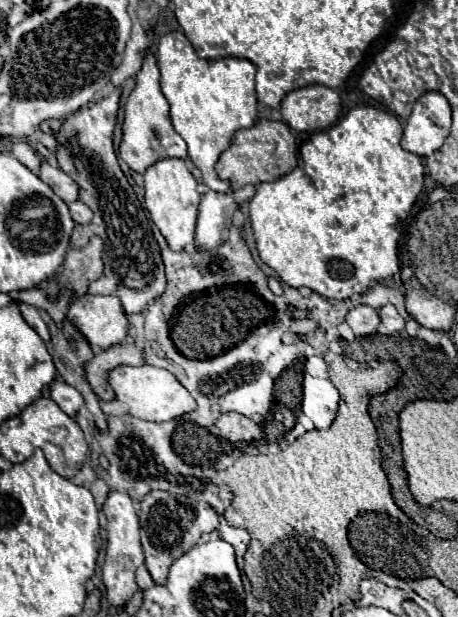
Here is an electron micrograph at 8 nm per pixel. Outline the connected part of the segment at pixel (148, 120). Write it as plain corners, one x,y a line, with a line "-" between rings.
144,52
144,64
142,70
138,72
136,78
136,88
130,92
126,106
124,106
124,138
120,144
120,156
124,162
138,174
144,174
148,166
158,162
160,158
182,158
188,160
186,156
186,142
182,136
172,128
170,118
168,118
168,102
164,94
160,92
160,72
156,66
156,58
150,52

